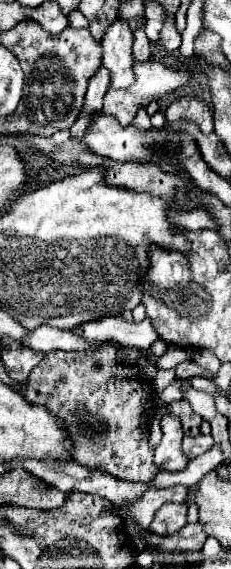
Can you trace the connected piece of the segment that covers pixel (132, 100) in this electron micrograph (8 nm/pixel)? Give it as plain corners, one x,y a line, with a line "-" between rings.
145,62
145,64
135,64
135,72
137,72
137,80
135,84
129,88
129,90
115,90
115,88
109,88
107,94
105,94
105,106
103,106
103,112
117,118
121,124
129,126
131,120
135,118
137,110
139,108
145,108
149,102
153,100
159,100
163,98
165,94
169,92
175,92
175,90
181,90
189,84
189,72
187,70
179,70
179,68
169,68
161,62

